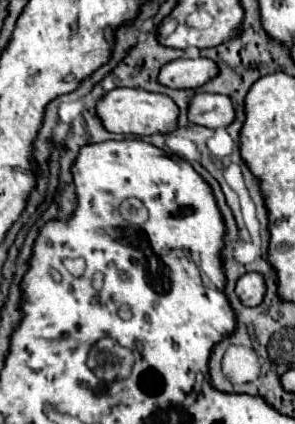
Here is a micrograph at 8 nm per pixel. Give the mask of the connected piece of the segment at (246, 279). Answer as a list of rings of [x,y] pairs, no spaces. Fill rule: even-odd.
[[[246,273],[236,281],[236,295],[246,307],[256,307],[264,297],[264,281],[260,273]]]

